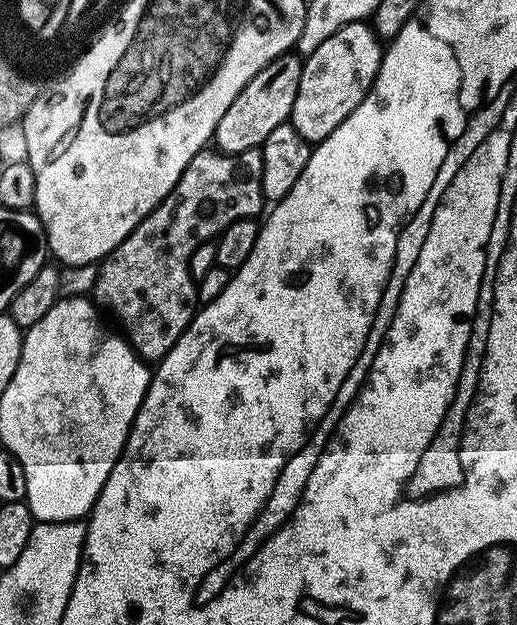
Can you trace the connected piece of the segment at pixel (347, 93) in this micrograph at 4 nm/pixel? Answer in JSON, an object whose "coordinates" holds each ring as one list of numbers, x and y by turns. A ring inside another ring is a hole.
{"coordinates":[[350,23,337,29,337,33,321,41,321,45,317,45,317,49,303,59,303,72,289,122,312,145,329,137,329,133,333,133,333,129,337,129,337,125,341,125,341,121,345,121,345,117,361,105,375,84,385,47,365,23]]}

